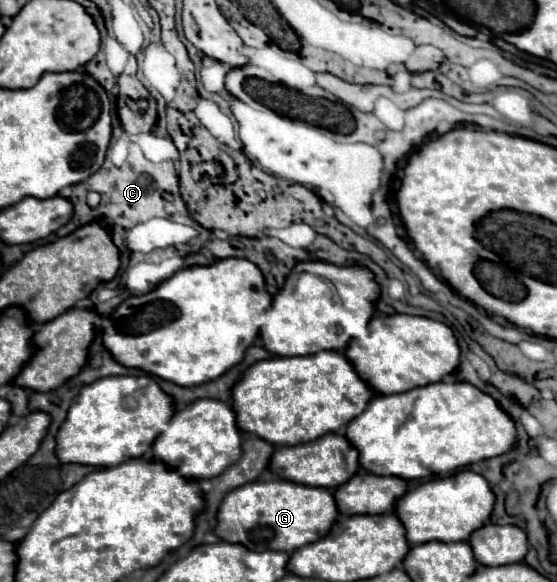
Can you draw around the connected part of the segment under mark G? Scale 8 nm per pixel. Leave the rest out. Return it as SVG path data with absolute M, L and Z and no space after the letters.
M286 479L254 481L230 491L218 511L216 535L228 543L242 543L250 551L286 551L294 553L306 543L324 539L336 523L340 511L332 491L324 487L306 487Z

